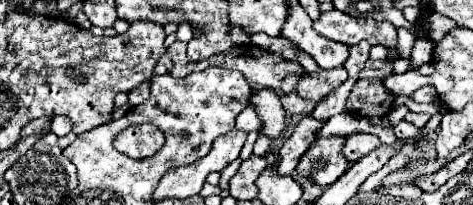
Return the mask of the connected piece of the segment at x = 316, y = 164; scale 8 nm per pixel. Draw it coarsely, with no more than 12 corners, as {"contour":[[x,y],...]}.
{"contour":[[344,137],[316,139],[294,179],[332,185],[348,169]]}

